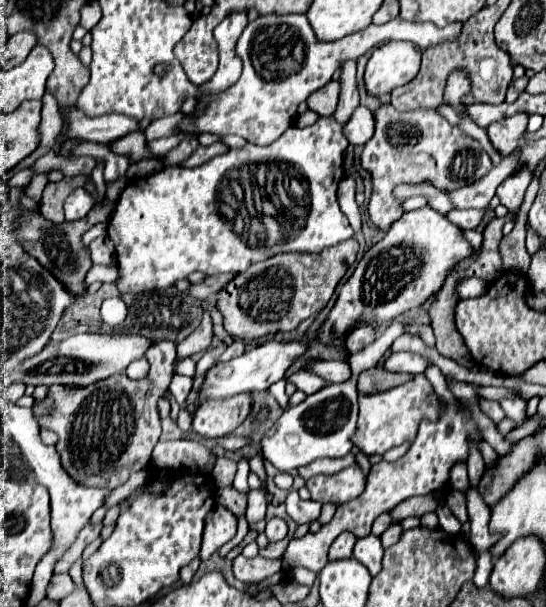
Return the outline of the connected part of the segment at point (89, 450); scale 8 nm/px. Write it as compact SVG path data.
M154 342L146 360L150 362L146 380L134 382L126 374L116 374L84 388L52 386L48 398L34 404L38 424L58 434L56 450L62 456L62 466L76 482L118 488L132 472L146 468L146 462L150 462L150 452L160 438L156 402L174 376L176 344Z

